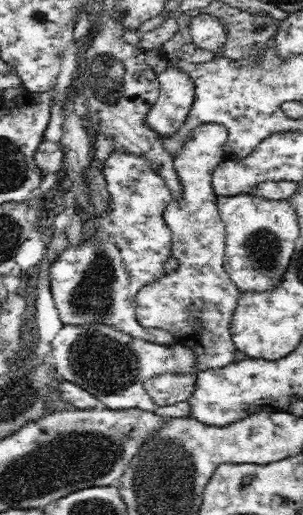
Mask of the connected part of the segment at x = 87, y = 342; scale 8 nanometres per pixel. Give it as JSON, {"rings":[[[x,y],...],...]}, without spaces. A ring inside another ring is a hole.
{"rings":[[[63,324],[51,342],[54,370],[61,380],[77,384],[94,395],[106,407],[114,411],[138,409],[154,412],[162,418],[186,419],[191,416],[187,401],[160,407],[152,400],[145,389],[145,381],[152,376],[171,372],[172,374],[194,372],[196,353],[181,344],[173,347],[154,344],[148,340],[130,336],[109,324]]]}

